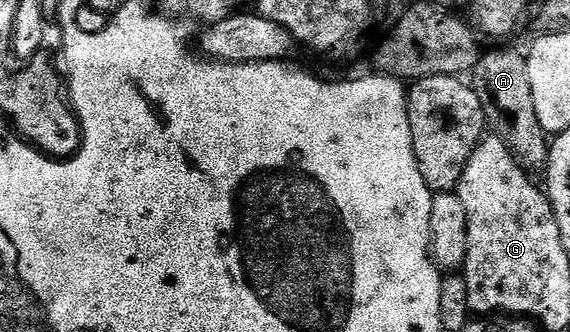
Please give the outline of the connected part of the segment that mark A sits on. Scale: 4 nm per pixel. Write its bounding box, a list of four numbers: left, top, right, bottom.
[472,49,548,170]

